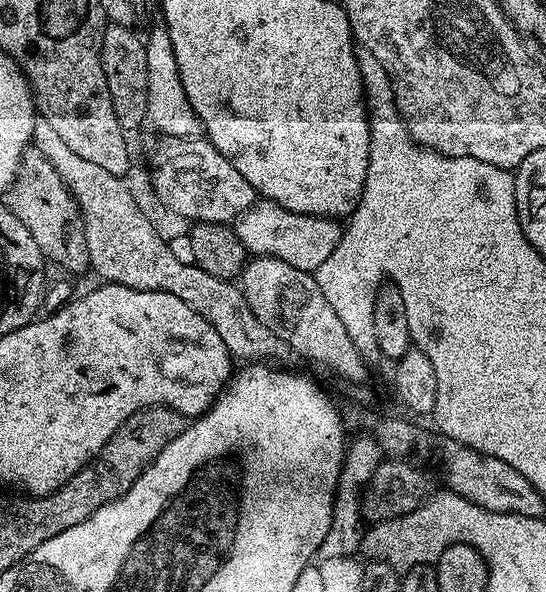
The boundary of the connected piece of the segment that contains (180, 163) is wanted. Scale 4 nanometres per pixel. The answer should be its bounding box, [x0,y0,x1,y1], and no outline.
[152,136,258,224]

